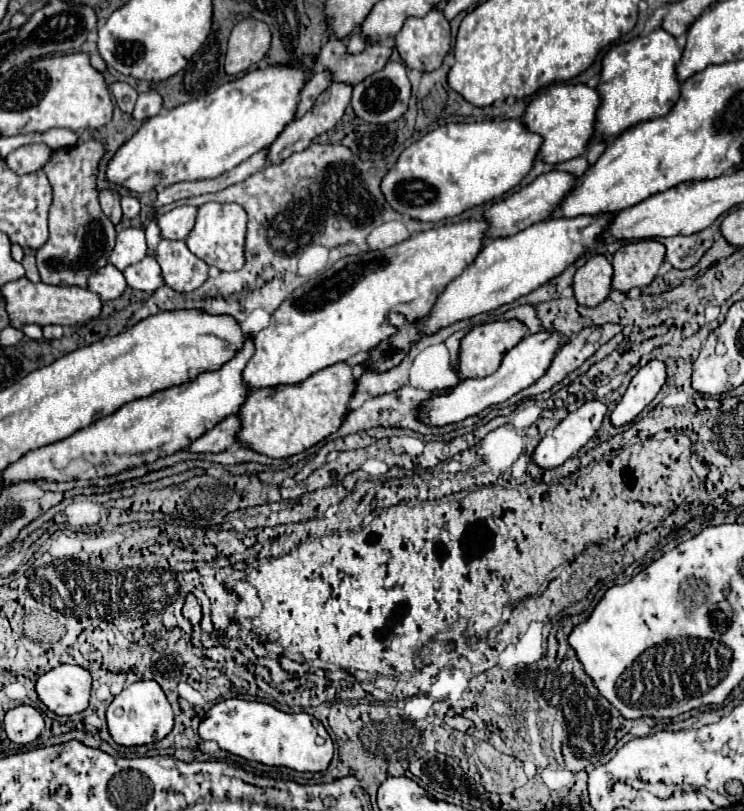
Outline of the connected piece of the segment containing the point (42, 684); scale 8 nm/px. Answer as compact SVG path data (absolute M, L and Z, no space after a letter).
M60 664L36 682L38 698L60 716L72 716L88 708L92 678L82 666Z

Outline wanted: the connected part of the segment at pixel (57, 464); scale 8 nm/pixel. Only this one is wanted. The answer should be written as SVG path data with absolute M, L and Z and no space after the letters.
M246 336L244 346L236 350L236 354L224 366L220 366L220 370L208 370L200 374L200 378L184 382L184 386L172 386L172 390L160 390L160 394L150 394L148 398L128 402L116 410L116 414L96 420L92 426L78 430L62 442L28 452L2 472L4 486L36 478L66 482L74 478L112 476L132 466L148 464L156 458L188 448L196 438L212 430L216 422L222 422L226 416L240 412L240 406L250 392L242 378L242 370L252 354L254 342L252 336Z

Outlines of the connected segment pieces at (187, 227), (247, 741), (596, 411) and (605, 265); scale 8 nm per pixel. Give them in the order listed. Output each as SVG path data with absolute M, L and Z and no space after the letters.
M176 206L164 214L160 214L158 224L162 230L162 238L170 238L170 240L186 240L186 236L190 234L190 230L194 228L194 220L196 220L196 206Z
M240 698L214 704L200 722L200 736L202 740L218 742L222 750L246 760L256 760L268 766L286 766L298 772L326 770L334 754L330 734L314 716L306 712L288 714L272 704L246 702Z
M592 400L570 412L554 430L550 430L536 446L532 460L540 468L556 468L574 456L602 426L606 404Z
M592 256L584 266L580 266L574 274L574 296L582 306L598 306L608 298L612 286L612 264L602 256Z

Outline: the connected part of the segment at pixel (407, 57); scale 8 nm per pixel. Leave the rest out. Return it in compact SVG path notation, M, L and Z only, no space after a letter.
M432 8L422 18L408 18L394 40L408 68L432 72L450 50L450 22L440 8Z

